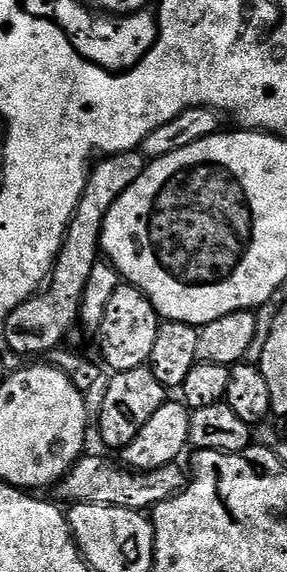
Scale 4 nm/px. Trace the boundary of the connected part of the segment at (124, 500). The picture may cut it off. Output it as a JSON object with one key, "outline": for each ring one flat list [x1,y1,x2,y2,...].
{"outline":[[81,456,79,462,70,469,56,485,54,492,65,500,65,505,73,504,105,504,118,506,126,510,144,512,156,504,166,502,184,489,190,476,187,471,180,469,179,463,158,466,149,472,133,470,123,463,111,464,104,456]]}

